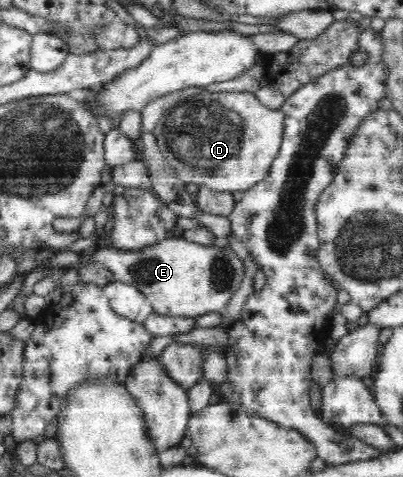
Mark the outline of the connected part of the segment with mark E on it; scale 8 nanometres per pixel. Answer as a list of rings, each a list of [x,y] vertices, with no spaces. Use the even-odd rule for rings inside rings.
[[[169,239],[141,252],[99,248],[91,259],[104,264],[118,282],[137,288],[162,318],[196,321],[207,314],[221,315],[243,286],[243,263],[230,248],[201,247],[185,240]]]

